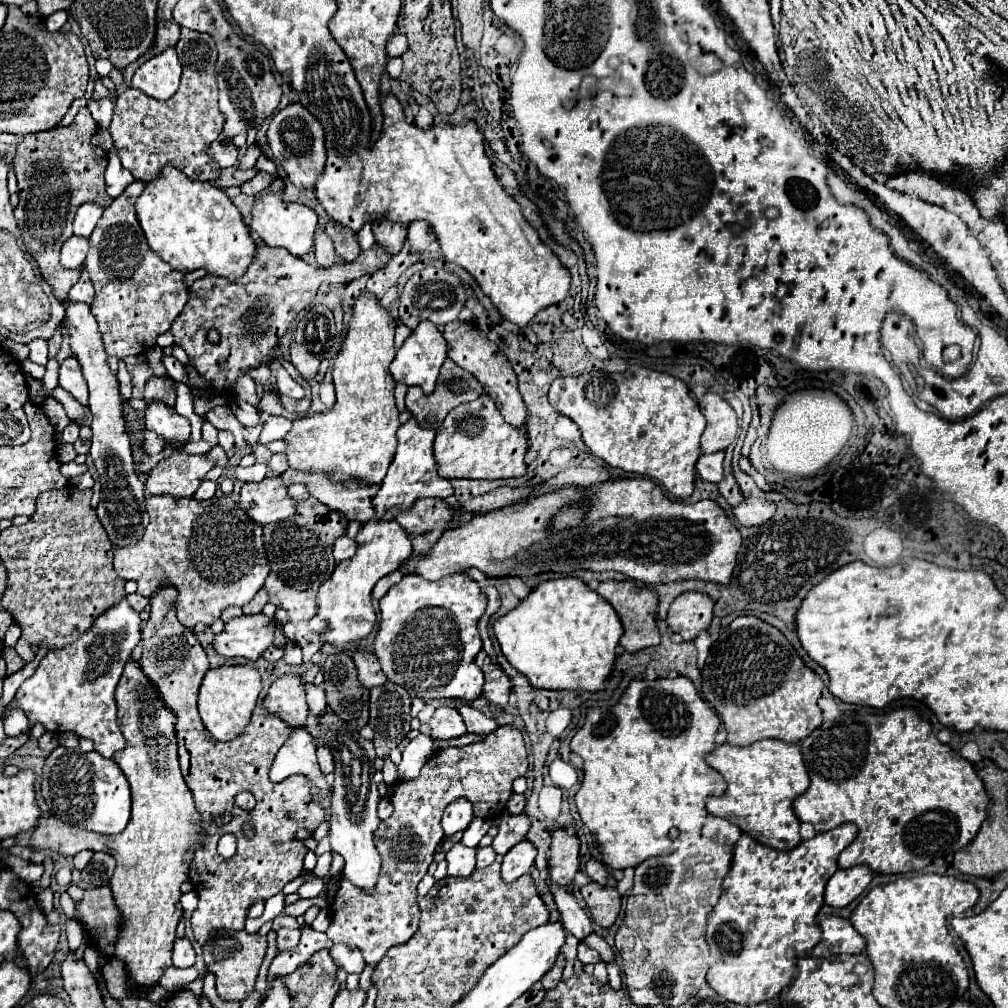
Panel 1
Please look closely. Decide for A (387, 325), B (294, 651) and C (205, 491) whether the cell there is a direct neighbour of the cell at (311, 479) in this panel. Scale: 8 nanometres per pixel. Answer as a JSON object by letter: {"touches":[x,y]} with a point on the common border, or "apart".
{"A":{"touches":[356,479]},"B":"apart","C":"apart"}

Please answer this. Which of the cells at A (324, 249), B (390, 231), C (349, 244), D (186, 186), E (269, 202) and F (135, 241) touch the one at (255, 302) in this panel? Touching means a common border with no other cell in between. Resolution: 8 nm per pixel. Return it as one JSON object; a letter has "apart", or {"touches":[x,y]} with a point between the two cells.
{"A":{"touches":[325,266]},"B":{"touches":[385,247]},"C":{"touches":[354,259]},"D":{"touches":[239,276]},"E":{"touches":[279,247]},"F":{"touches":[182,309]}}

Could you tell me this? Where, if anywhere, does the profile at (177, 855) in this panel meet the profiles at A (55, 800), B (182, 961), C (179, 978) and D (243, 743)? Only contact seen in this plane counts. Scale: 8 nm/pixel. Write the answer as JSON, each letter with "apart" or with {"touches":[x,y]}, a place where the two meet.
{"A":{"touches":[100,833]},"B":{"touches":[172,951]},"C":{"touches":[163,974]},"D":{"touches":[178,762]}}

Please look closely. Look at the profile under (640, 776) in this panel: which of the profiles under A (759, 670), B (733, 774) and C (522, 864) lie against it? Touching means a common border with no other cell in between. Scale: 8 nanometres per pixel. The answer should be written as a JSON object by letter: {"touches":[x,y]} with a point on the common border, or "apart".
{"A":{"touches":[711,709]},"B":{"touches":[719,773]},"C":"apart"}

